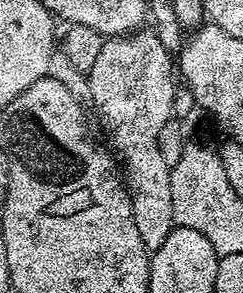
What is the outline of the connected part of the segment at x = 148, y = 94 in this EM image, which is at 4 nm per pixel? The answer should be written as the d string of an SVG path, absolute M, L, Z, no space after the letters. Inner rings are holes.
M141 28L131 34L105 40L98 58L87 70L86 78L96 114L122 167L138 236L142 236L142 244L148 251L162 248L166 236L170 236L176 226L170 196L172 168L166 164L159 147L162 128L174 118L172 105L176 102L177 79L174 77L173 55L172 58L168 55L158 35L151 34L148 28Z

